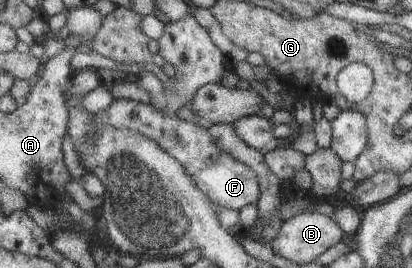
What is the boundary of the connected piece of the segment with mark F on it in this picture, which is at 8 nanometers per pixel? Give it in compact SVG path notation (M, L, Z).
M118 99L93 118L98 127L115 127L138 131L155 140L186 167L196 184L224 209L240 211L250 204L259 204L262 187L258 173L218 146L217 138L208 129L177 117L167 117L160 109L132 99Z

